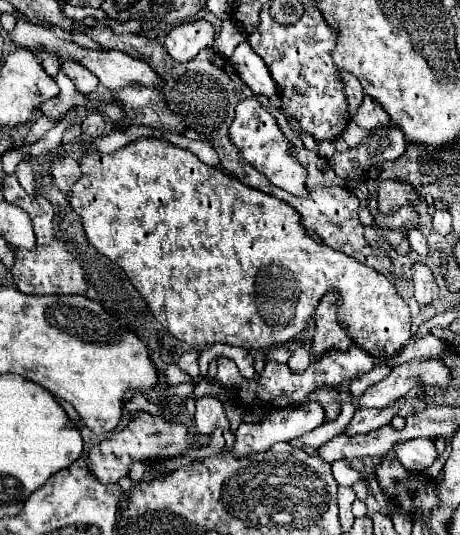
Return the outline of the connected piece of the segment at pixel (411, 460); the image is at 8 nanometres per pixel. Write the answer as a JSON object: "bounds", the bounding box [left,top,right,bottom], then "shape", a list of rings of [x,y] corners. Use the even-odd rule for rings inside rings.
{"bounds":[395,438,439,472],"shape":[[[413,438],[413,440],[401,442],[395,446],[395,452],[397,452],[399,462],[405,468],[417,470],[417,472],[427,470],[439,458],[435,444],[429,438]]]}

